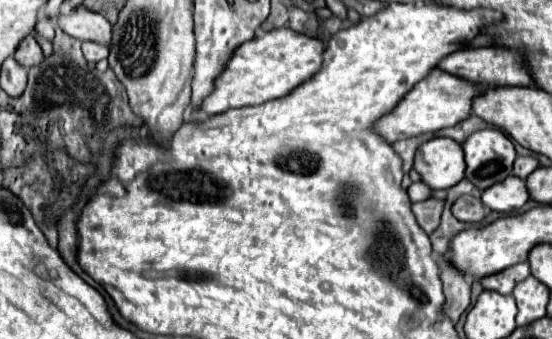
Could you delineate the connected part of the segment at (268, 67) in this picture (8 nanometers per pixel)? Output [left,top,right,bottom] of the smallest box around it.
[202,28,326,116]

